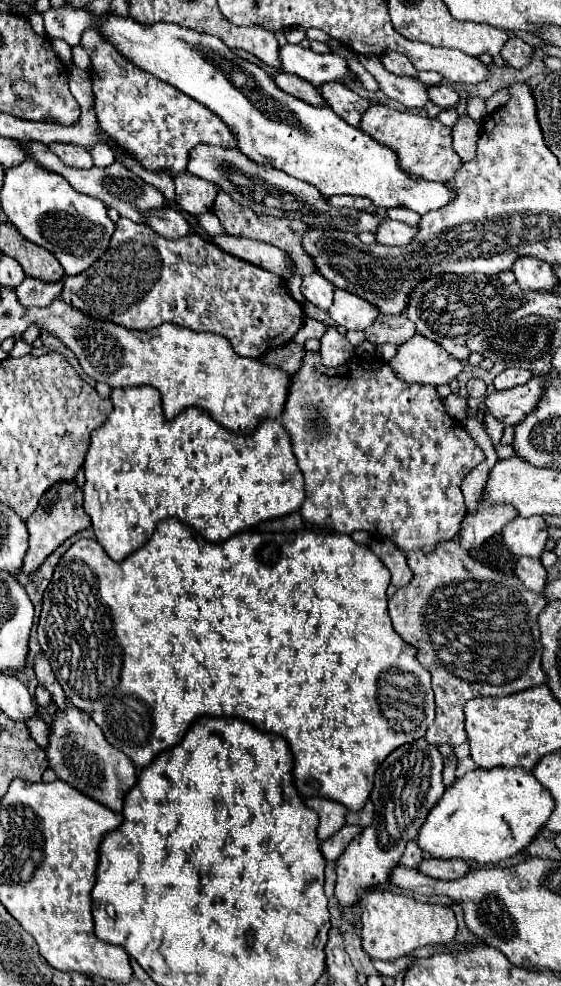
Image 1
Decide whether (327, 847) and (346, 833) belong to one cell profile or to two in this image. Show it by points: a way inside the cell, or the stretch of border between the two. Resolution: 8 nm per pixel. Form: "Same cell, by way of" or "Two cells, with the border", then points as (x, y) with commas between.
Same cell, by way of (339, 844)

